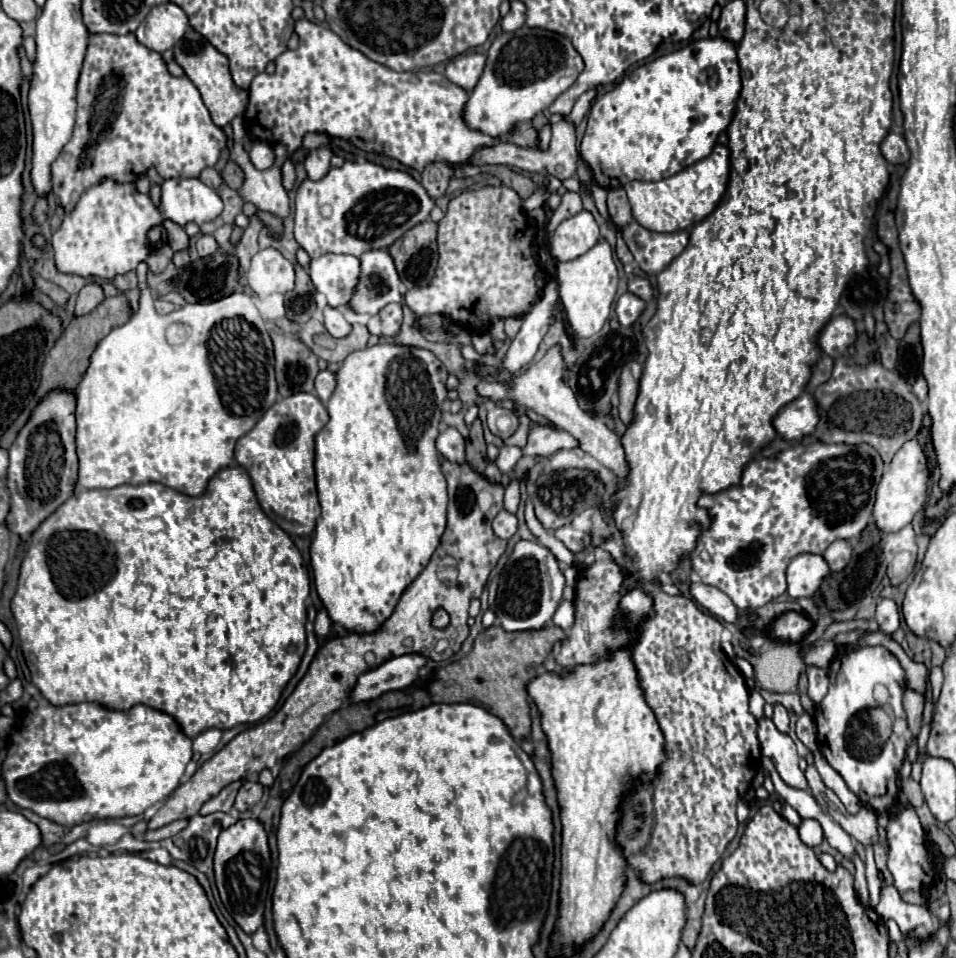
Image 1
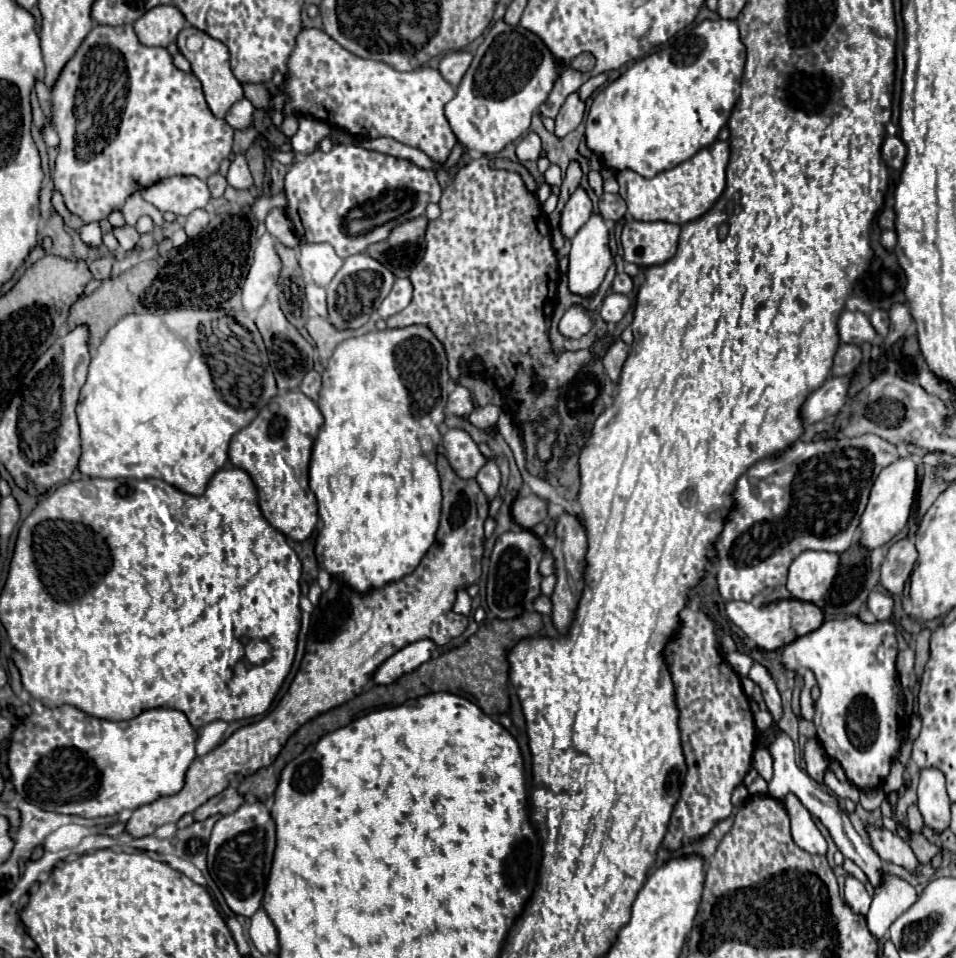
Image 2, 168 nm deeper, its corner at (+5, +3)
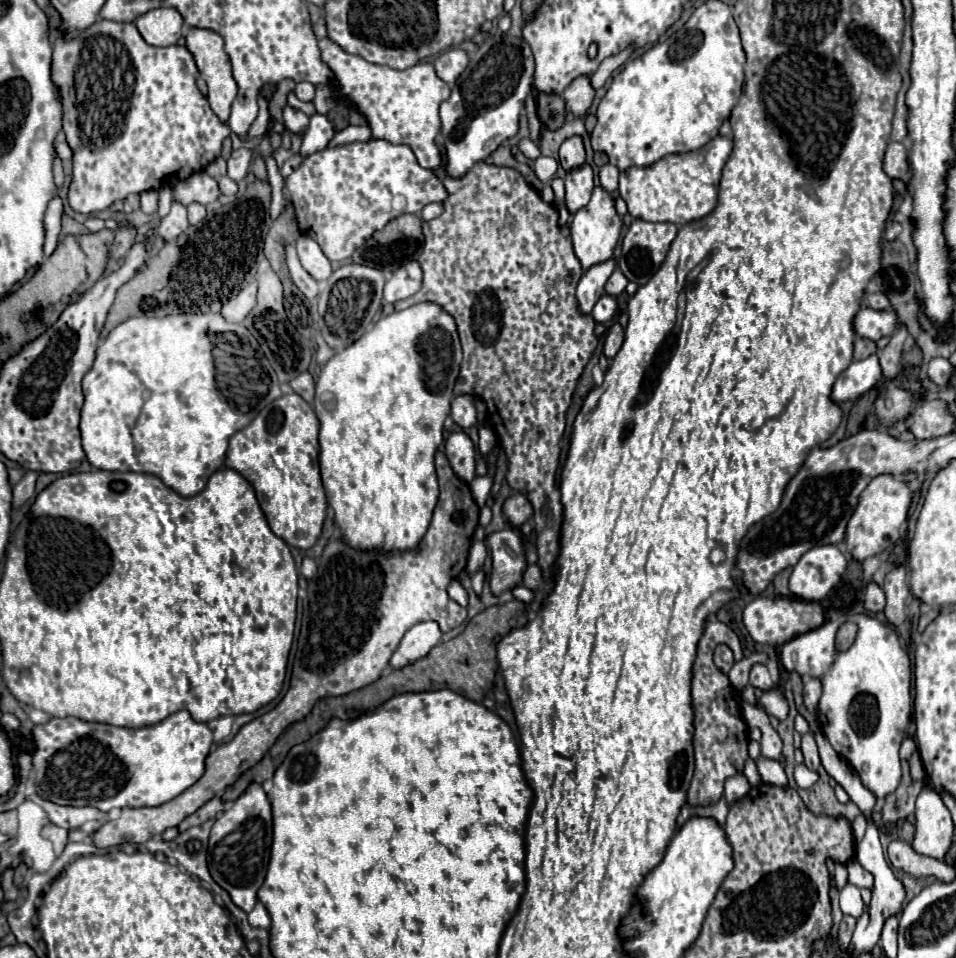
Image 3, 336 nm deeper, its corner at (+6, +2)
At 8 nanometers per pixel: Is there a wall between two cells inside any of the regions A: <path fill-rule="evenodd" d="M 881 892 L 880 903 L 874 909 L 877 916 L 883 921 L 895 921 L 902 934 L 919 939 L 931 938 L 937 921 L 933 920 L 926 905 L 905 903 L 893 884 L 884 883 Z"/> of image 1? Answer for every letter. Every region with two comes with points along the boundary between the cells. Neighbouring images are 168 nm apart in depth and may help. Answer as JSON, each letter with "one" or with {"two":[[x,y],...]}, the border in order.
{"A":"one"}

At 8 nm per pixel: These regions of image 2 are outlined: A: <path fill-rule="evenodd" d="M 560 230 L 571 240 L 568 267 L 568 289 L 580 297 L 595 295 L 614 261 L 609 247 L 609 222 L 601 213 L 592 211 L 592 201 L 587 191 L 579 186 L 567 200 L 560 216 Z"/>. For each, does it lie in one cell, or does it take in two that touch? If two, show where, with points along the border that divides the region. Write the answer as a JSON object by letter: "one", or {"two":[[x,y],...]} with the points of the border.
{"A":{"two":[[592,211],[589,217],[576,230],[572,239]]}}

